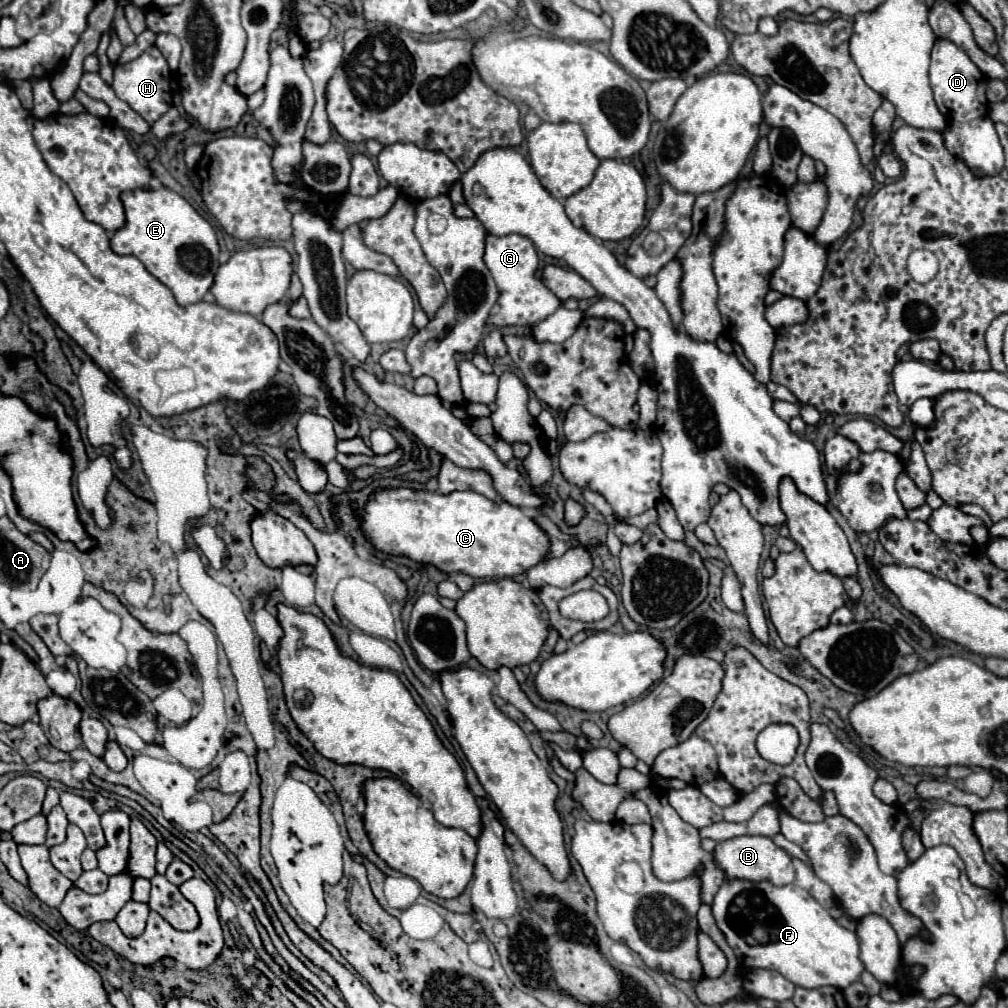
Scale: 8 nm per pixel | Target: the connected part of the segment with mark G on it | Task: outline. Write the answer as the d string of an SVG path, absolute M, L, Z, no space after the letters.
M507 234L507 236L487 236L485 240L485 264L491 270L497 288L501 292L501 298L497 300L497 306L491 308L489 322L497 328L503 326L535 326L537 322L545 320L551 316L559 306L561 300L545 288L545 284L537 278L537 268L539 268L539 258L535 252L535 246L529 238L521 234Z

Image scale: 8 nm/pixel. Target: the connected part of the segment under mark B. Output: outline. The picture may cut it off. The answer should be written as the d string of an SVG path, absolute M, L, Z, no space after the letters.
M737 836L725 842L719 842L713 850L715 864L725 872L727 880L749 880L749 882L761 882L767 880L775 886L791 884L795 878L795 868L791 864L791 856L775 846L775 842L767 836Z

